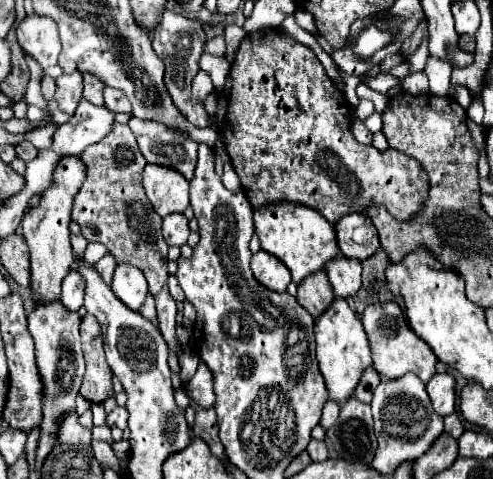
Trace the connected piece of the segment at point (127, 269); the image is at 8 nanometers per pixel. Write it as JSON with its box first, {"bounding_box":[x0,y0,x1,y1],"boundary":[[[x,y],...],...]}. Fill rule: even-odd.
{"bounding_box":[111,263,147,311],"boundary":[[[119,263],[115,267],[111,289],[133,311],[139,311],[147,297],[147,281],[143,273],[129,263]]]}

